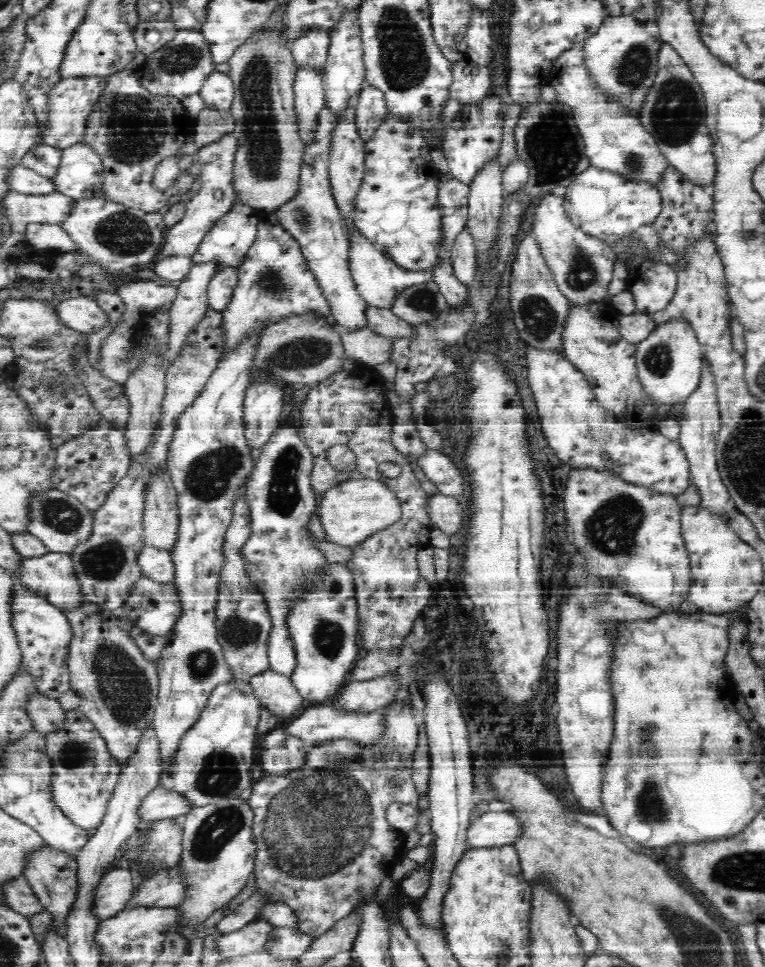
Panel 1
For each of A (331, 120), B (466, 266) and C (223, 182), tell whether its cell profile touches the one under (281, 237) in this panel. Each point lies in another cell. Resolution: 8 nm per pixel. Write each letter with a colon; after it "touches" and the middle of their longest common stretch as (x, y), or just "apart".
A: touches (306, 262)
B: apart
C: apart

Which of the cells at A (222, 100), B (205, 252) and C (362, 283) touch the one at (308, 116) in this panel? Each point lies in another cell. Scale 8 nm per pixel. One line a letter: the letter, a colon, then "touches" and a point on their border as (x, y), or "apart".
A: apart
B: apart
C: apart

